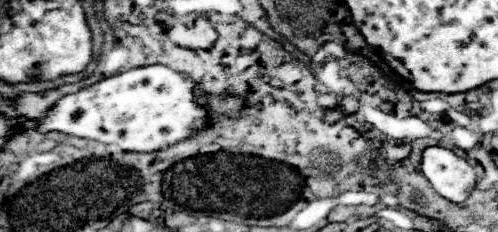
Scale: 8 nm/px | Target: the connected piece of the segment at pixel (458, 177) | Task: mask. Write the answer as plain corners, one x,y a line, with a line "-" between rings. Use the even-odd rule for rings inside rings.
442,146
424,150
420,170
430,180
432,188
450,202
464,202
476,186
474,168

